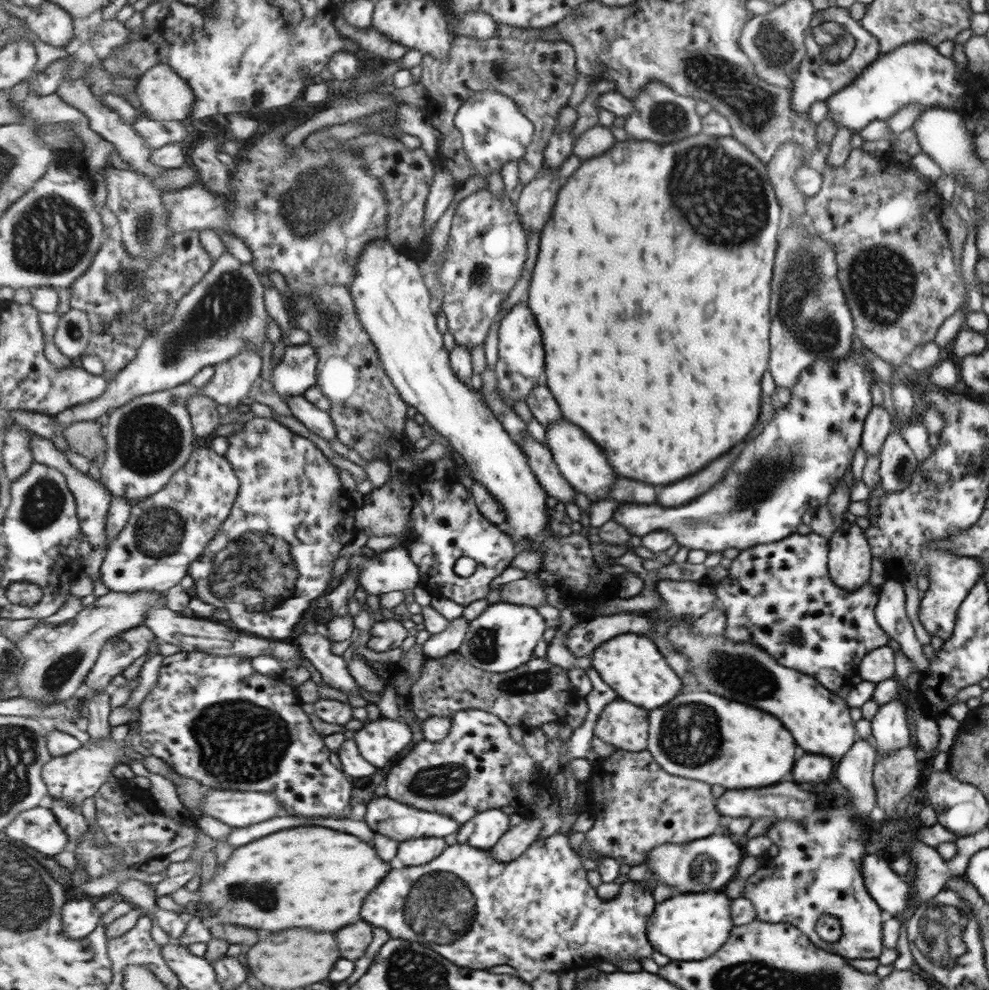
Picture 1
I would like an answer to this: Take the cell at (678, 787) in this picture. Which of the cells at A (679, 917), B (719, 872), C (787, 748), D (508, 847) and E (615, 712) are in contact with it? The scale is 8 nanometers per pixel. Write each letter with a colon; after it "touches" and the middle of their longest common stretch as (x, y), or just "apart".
A: apart
B: touches (681, 842)
C: touches (676, 775)
D: apart
E: touches (631, 751)

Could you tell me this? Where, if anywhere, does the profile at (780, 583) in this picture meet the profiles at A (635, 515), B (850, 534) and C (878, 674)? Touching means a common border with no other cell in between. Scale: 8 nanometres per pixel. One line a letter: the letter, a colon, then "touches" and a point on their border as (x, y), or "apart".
A: touches (767, 542)
B: touches (832, 579)
C: touches (872, 650)

